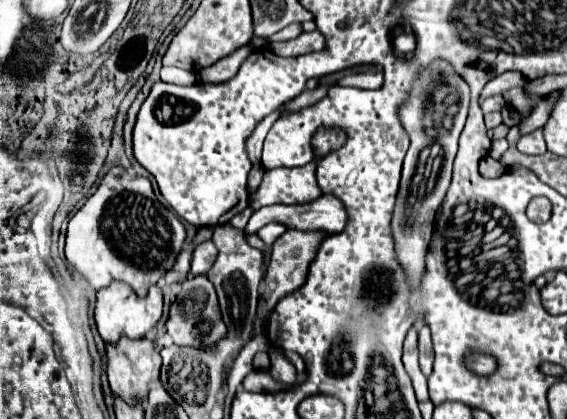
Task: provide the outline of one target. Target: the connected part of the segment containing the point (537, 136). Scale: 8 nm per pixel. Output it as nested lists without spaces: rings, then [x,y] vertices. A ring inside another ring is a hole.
[[[536,129],[528,135],[522,135],[518,141],[518,151],[526,155],[542,155],[546,151],[546,141],[542,129]]]

